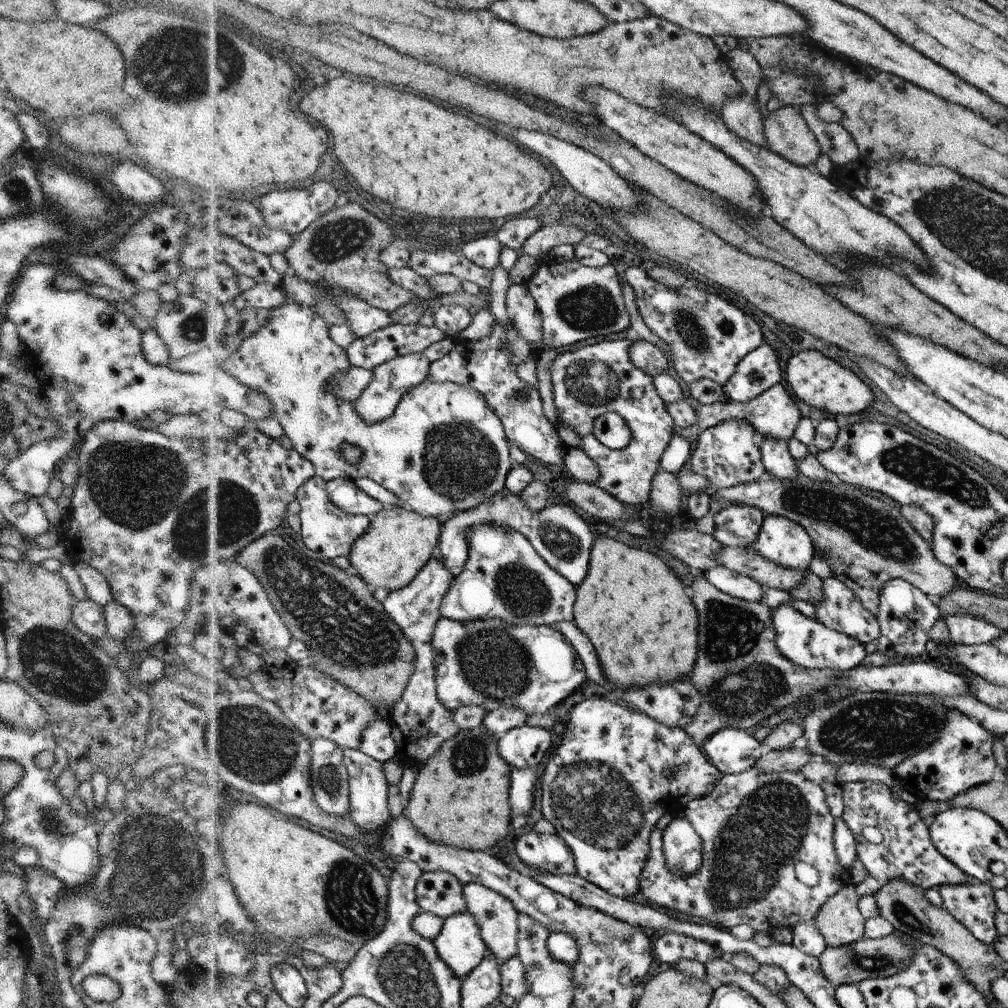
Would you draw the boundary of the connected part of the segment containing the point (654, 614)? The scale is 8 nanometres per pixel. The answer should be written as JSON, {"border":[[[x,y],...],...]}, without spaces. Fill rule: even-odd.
{"border":[[[605,535],[603,537],[597,536],[595,547],[591,550],[590,563],[590,574],[578,585],[578,596],[574,606],[575,619],[573,622],[590,638],[590,642],[594,644],[596,654],[598,654],[598,660],[600,660],[600,666],[602,666],[602,670],[606,670],[606,676],[610,676],[610,680],[620,690],[626,690],[626,688],[632,688],[632,686],[646,688],[650,684],[670,684],[674,680],[680,680],[680,678],[689,675],[691,673],[690,670],[693,671],[695,668],[694,660],[698,660],[698,656],[696,656],[696,648],[698,648],[698,636],[696,636],[698,630],[696,630],[696,626],[699,624],[699,610],[694,608],[692,600],[682,592],[684,586],[676,578],[676,574],[670,572],[668,566],[658,556],[650,554],[650,551],[630,547],[623,542],[619,542]]]}

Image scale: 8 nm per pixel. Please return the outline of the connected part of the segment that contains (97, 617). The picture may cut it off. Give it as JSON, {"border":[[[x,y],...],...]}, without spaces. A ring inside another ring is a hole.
{"border":[[[92,599],[77,601],[72,608],[72,620],[76,626],[95,641],[106,636],[103,607]]]}

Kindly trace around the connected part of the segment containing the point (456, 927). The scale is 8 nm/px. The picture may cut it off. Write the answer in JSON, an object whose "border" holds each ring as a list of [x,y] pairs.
{"border":[[[460,912],[447,918],[444,930],[435,943],[440,956],[443,956],[460,979],[470,976],[472,970],[482,964],[486,956],[491,955],[470,912]]]}

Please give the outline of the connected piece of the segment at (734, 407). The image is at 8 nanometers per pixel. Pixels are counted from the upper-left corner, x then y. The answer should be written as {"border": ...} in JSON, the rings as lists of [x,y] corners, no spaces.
{"border":[[[781,382],[768,388],[759,394],[756,398],[742,403],[738,401],[716,402],[708,405],[695,405],[696,422],[692,426],[678,429],[680,436],[684,436],[688,442],[692,442],[693,446],[697,442],[700,435],[708,428],[718,426],[724,420],[750,420],[750,424],[756,428],[756,432],[763,438],[773,438],[776,440],[790,440],[794,431],[800,422],[800,410],[796,408],[794,400],[790,398],[790,394],[784,390]]]}

